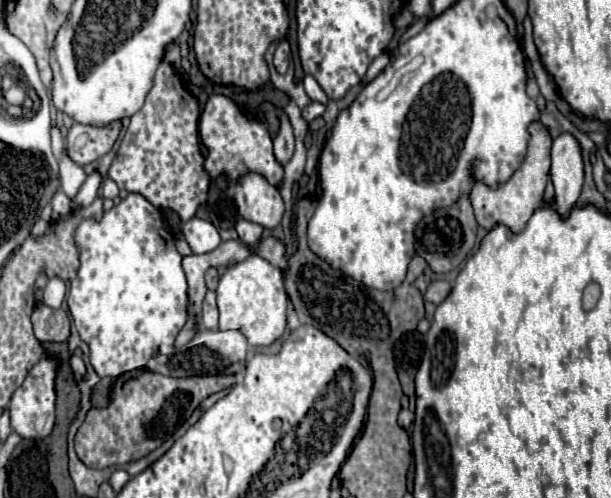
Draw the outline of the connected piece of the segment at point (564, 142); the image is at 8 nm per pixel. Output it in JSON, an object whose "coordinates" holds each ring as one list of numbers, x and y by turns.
{"coordinates":[[564,132,552,142,552,170,550,170,554,190,556,190,556,208,560,214,568,214,574,202,580,196,584,184,584,160,578,140]]}

